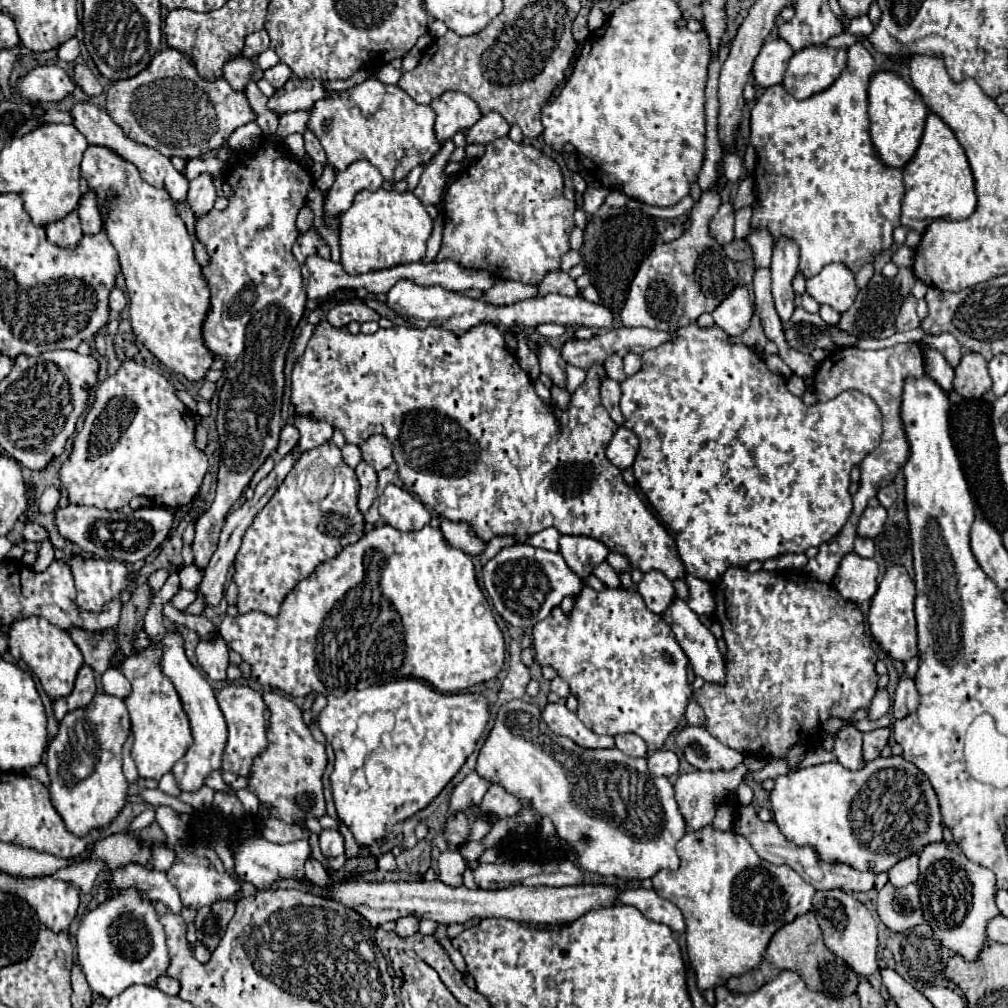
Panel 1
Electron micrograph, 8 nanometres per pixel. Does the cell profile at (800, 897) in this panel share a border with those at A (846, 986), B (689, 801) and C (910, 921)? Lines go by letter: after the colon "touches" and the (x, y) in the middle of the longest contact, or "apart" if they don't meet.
A: touches (767, 945)
B: touches (698, 829)
C: apart

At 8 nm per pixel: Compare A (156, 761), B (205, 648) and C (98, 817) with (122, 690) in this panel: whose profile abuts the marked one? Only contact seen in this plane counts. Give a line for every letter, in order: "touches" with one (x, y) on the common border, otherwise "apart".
A: touches (126, 679)
B: apart
C: touches (114, 695)

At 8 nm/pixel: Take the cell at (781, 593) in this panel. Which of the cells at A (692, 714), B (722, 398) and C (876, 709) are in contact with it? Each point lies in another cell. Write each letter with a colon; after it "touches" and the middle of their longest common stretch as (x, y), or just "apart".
A: touches (701, 708)
B: touches (726, 570)
C: touches (871, 699)

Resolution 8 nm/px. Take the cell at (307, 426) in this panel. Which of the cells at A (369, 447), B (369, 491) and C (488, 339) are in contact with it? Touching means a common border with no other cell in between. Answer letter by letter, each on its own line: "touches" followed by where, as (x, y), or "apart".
A: apart
B: apart
C: touches (314, 416)

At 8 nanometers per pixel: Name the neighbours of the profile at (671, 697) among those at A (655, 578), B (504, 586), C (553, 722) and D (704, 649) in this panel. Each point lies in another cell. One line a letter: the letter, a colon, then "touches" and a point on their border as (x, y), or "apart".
A: touches (644, 603)
B: touches (544, 618)
C: touches (590, 728)
D: touches (679, 645)

